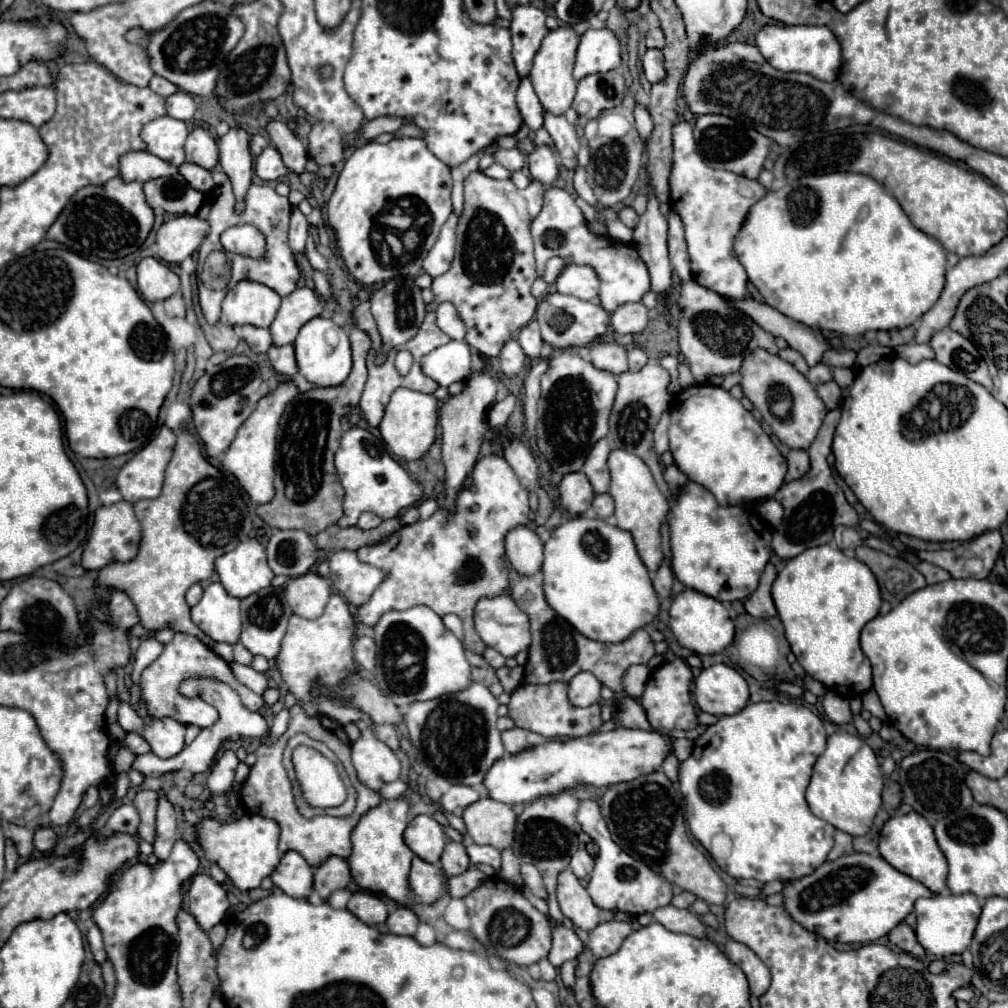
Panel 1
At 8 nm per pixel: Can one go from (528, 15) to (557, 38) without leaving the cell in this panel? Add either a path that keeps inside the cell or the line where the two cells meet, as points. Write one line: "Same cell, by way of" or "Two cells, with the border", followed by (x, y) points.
Two cells, with the border (528, 78), (538, 48), (541, 46), (542, 40), (545, 38), (545, 35), (547, 35), (547, 33), (550, 30)

